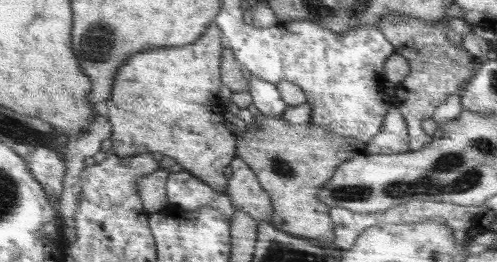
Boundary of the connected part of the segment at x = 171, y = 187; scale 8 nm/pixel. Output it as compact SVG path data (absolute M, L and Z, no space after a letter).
M183 169L168 174L165 185L169 206L188 212L216 207L229 222L232 221L234 208L227 194L212 188L189 171Z

